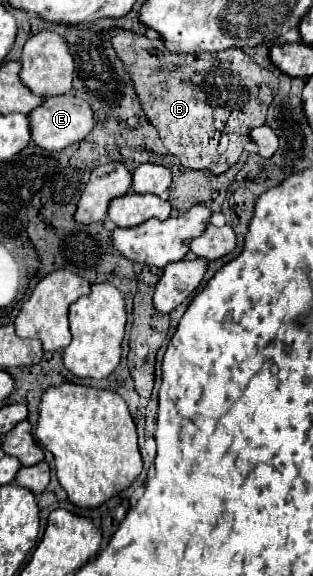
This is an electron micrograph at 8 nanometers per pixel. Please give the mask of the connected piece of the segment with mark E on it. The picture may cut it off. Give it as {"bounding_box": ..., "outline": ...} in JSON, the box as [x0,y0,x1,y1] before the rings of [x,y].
{"bounding_box":[27,94,93,150],"outline":[[[63,94],[63,96],[51,96],[45,98],[45,102],[41,106],[37,106],[37,110],[31,110],[27,114],[29,118],[29,130],[31,130],[31,140],[43,148],[43,150],[63,150],[75,142],[81,142],[93,128],[93,112],[89,108],[87,102],[83,102],[81,98],[75,98],[71,94]]]}

